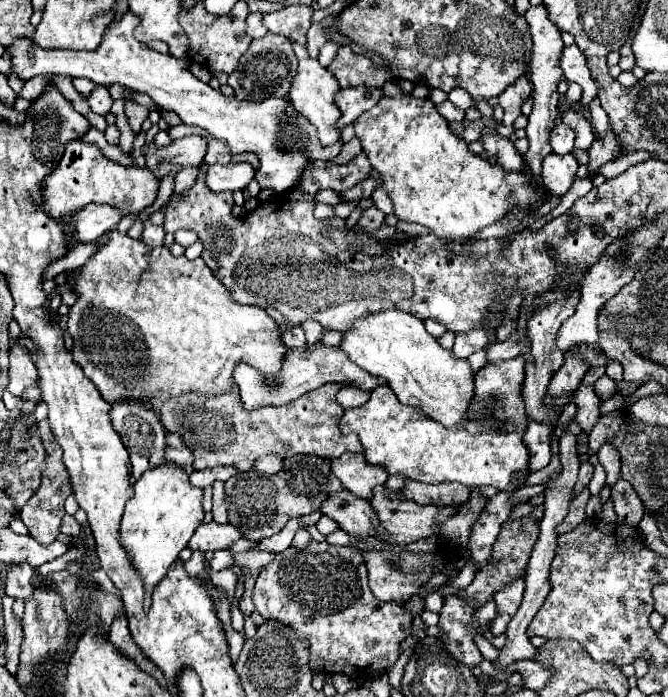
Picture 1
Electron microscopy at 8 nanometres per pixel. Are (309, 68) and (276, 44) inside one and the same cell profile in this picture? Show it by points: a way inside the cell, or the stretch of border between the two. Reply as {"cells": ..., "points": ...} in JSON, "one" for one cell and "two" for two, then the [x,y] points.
{"cells":"two","points":[[287,98],[290,89],[292,88],[292,83],[294,82],[294,79],[297,77],[299,65],[291,42]]}

